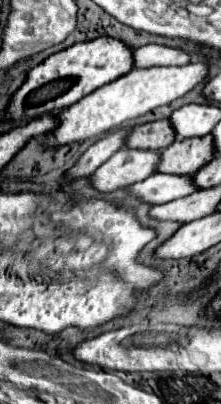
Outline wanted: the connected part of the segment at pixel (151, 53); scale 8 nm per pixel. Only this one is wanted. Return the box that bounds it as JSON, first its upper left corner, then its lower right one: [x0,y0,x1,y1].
[132,44,190,68]

